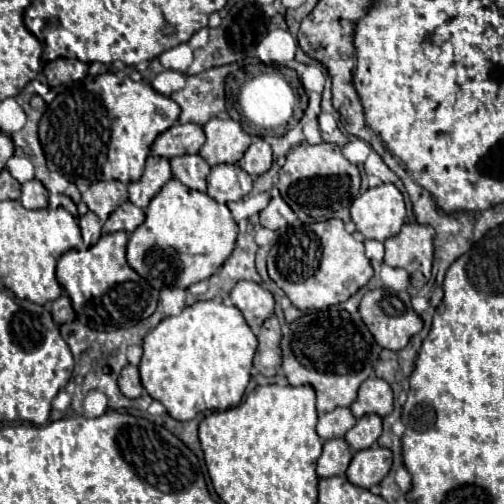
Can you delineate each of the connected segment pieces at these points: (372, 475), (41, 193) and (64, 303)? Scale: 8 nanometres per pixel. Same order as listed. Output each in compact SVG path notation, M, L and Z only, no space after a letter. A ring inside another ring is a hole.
M371 446L367 450L359 450L349 468L347 468L347 480L361 488L371 488L373 484L379 484L387 472L391 470L391 450L381 446Z
M29 180L21 188L21 204L31 210L45 208L49 204L49 192L45 190L45 186L41 182Z
M61 294L61 296L52 303L51 314L57 324L65 324L65 322L71 322L75 319L75 312L67 294Z

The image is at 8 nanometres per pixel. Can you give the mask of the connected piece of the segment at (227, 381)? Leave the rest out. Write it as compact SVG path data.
M201 300L185 306L177 316L163 318L143 338L139 374L149 396L159 400L171 418L193 420L203 410L227 410L241 402L255 350L257 338L235 306Z

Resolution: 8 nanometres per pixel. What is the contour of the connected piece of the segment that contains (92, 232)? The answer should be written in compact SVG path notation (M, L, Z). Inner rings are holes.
M87 212L85 216L79 218L79 228L81 228L81 234L83 234L83 240L87 246L93 246L99 236L101 236L101 220L93 214L93 212Z

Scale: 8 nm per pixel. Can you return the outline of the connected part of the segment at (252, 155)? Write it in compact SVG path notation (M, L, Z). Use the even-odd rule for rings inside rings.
M259 138L247 148L245 156L239 160L239 166L251 176L259 176L271 168L271 160L271 146L263 138Z

